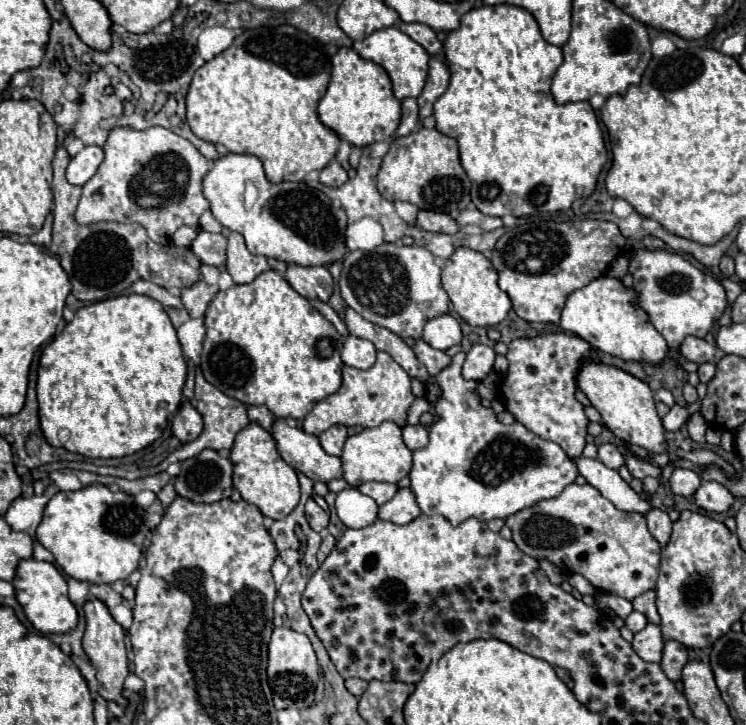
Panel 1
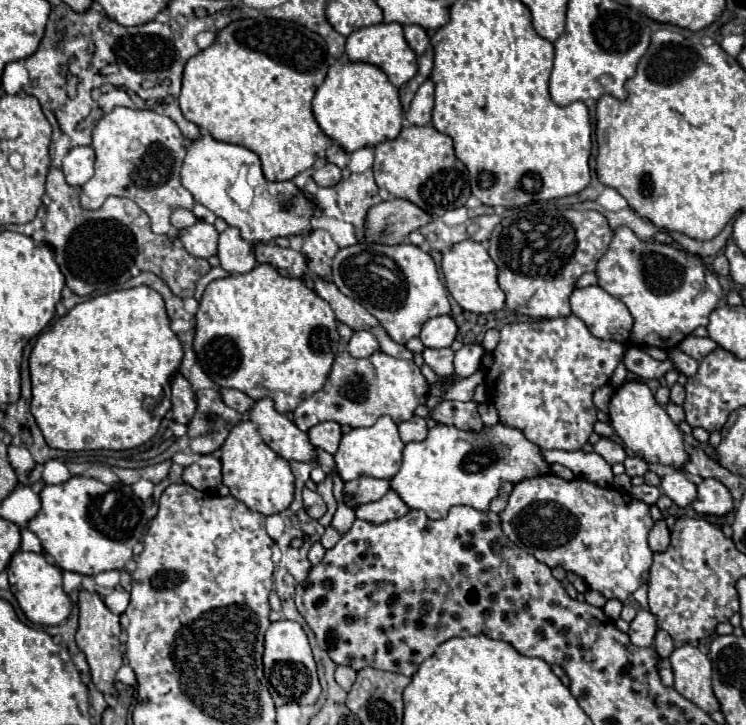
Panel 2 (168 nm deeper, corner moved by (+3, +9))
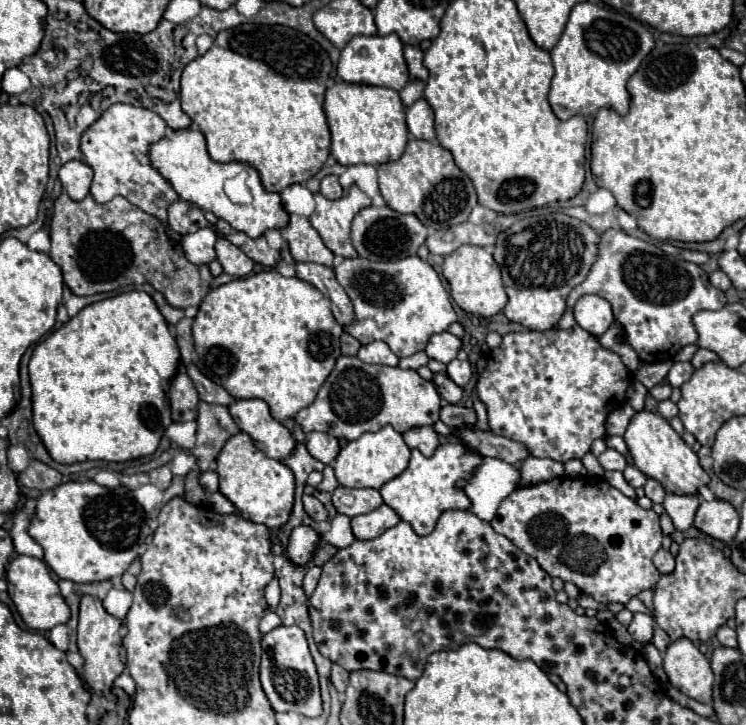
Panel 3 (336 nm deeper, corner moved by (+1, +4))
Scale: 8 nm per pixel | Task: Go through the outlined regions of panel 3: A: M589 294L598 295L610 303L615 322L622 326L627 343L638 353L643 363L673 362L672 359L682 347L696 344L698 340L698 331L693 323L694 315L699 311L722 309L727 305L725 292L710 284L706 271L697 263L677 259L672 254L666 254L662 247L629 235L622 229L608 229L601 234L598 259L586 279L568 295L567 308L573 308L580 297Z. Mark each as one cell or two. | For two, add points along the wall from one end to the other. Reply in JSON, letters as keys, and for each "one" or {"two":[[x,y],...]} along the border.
{"A":"one"}

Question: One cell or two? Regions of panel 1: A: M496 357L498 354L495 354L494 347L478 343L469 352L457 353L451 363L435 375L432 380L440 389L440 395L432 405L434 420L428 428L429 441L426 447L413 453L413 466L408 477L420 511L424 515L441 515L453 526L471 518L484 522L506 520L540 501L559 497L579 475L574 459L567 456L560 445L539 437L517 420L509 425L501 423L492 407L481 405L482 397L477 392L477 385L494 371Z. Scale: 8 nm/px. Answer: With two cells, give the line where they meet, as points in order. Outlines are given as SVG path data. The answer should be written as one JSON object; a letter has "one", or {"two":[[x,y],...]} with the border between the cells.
{"A":{"two":[[466,352],[461,374],[464,378],[473,378],[479,381]]}}

